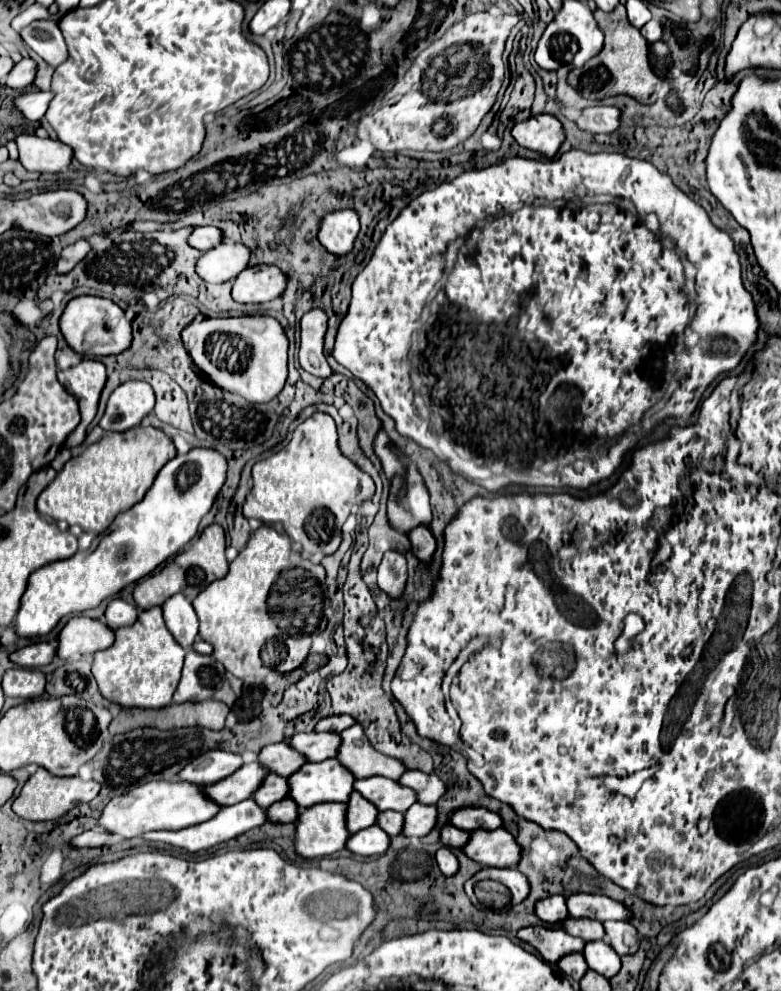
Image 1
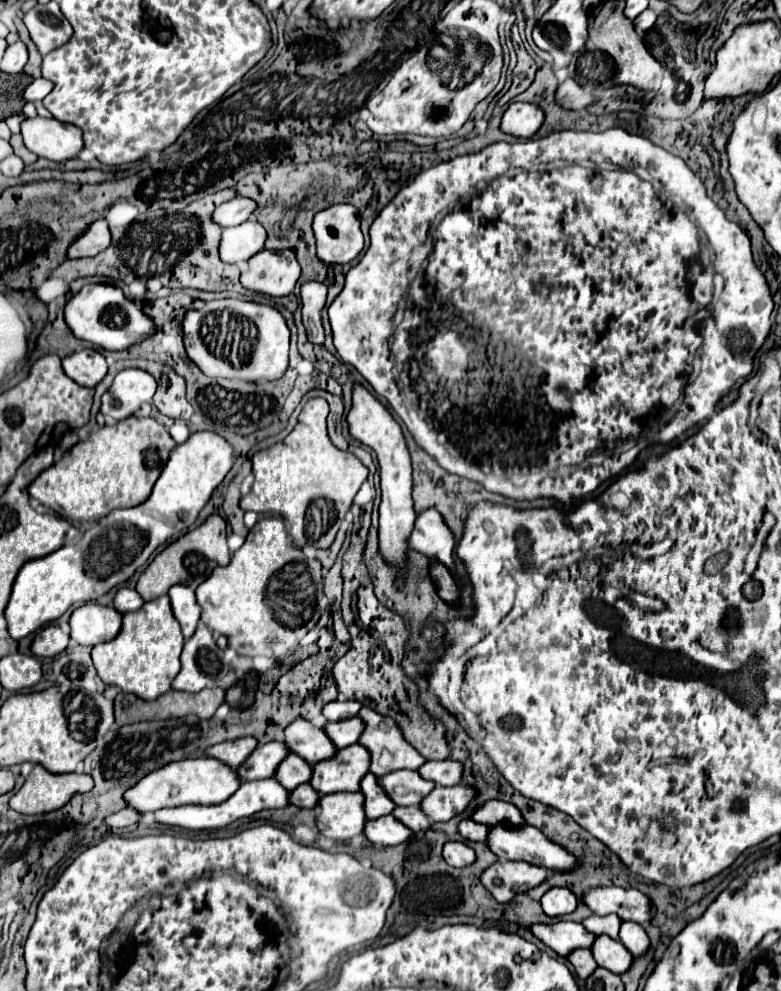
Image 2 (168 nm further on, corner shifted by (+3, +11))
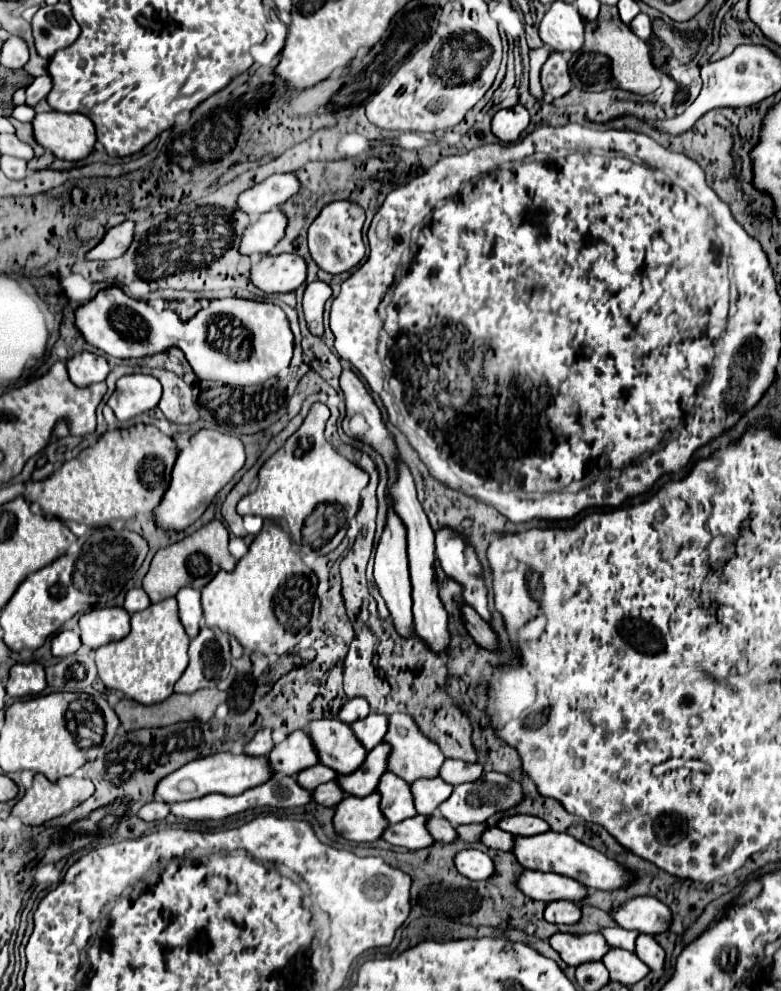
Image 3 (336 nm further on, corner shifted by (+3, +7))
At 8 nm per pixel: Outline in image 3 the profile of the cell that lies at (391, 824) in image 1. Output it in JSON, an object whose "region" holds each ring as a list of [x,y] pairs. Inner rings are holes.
{"region":[[[429,816],[425,826],[427,826],[429,834],[433,836],[433,840],[437,840],[437,842],[441,842],[441,840],[443,842],[453,842],[457,838],[455,828],[447,820],[443,820],[441,816]]]}

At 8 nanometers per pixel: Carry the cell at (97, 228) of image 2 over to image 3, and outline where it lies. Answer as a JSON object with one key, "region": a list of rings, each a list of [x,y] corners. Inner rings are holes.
{"region":[[[125,220],[113,228],[109,228],[103,236],[103,240],[87,252],[87,260],[113,260],[121,256],[127,250],[127,244],[131,244],[131,232],[133,232],[133,222]]]}

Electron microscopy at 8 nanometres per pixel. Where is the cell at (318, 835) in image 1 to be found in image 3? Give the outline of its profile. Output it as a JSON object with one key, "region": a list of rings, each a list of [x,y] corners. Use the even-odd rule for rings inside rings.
{"region":[[[379,794],[365,798],[347,796],[335,806],[333,828],[339,836],[351,842],[373,842],[387,828],[387,820],[379,812]]]}

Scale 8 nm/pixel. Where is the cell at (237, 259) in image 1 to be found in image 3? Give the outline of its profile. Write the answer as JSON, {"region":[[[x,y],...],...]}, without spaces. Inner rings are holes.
{"region":[[[271,210],[257,220],[253,220],[241,234],[239,252],[243,256],[251,256],[255,252],[267,254],[281,238],[287,226],[287,218],[279,210]]]}

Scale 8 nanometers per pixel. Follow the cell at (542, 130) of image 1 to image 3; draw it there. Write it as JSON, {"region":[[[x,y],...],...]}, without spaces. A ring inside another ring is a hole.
{"region":[[[517,104],[509,110],[499,110],[495,116],[493,116],[493,134],[503,140],[503,142],[515,142],[519,140],[521,132],[529,126],[531,122],[531,116],[527,112],[525,106]]]}

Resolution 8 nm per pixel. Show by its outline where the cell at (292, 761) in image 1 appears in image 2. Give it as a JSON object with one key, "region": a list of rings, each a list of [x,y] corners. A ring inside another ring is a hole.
{"region":[[[303,718],[295,720],[291,726],[285,728],[285,742],[291,748],[291,752],[299,754],[309,764],[331,760],[331,756],[335,756],[337,752],[327,732],[323,732],[323,728],[317,728]]]}

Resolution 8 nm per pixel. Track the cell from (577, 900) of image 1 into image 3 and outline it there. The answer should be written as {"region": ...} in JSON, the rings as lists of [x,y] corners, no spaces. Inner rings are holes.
{"region":[[[635,896],[625,904],[613,908],[611,918],[621,928],[655,936],[669,928],[671,910],[653,896]]]}

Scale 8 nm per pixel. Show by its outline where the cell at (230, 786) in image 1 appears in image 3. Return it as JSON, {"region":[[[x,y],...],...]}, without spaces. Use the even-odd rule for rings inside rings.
{"region":[[[295,730],[281,744],[277,744],[271,754],[267,754],[267,760],[273,774],[285,776],[293,776],[319,762],[319,758],[315,758],[315,748],[311,748],[311,740],[303,730]]]}

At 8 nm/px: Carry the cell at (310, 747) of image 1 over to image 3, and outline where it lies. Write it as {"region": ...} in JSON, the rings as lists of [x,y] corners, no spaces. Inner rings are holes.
{"region":[[[369,714],[363,720],[357,720],[351,724],[351,730],[355,734],[355,738],[363,744],[365,750],[375,748],[375,744],[379,744],[387,732],[387,716],[383,714]]]}

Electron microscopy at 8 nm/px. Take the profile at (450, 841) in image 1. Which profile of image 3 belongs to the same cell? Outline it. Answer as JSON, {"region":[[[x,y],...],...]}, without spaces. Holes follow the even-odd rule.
{"region":[[[495,826],[495,828],[487,828],[487,830],[481,834],[481,842],[483,842],[487,848],[509,852],[509,850],[511,850],[511,844],[513,844],[513,834],[503,832],[501,828]]]}

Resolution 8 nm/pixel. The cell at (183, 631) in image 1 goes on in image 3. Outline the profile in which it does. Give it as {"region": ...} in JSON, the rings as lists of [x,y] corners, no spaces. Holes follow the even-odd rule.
{"region":[[[181,588],[175,598],[179,602],[179,618],[183,628],[189,638],[195,638],[199,632],[199,622],[203,618],[201,590]]]}

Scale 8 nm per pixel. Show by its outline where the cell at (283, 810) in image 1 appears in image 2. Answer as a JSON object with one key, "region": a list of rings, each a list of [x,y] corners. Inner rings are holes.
{"region":[[[301,784],[299,788],[295,788],[291,792],[291,804],[299,806],[299,808],[315,808],[319,804],[319,792],[315,792],[315,788],[311,788],[311,784]]]}

